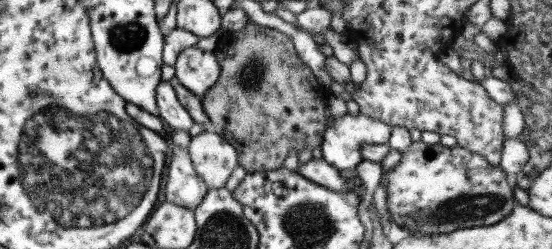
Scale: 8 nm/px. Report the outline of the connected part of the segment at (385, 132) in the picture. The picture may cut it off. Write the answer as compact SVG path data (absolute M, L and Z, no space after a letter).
M359 113L358 116L343 114L339 119L333 119L333 125L328 126L323 133L322 159L335 168L341 170L353 170L363 160L361 156L362 144L388 144L391 136L391 126Z

